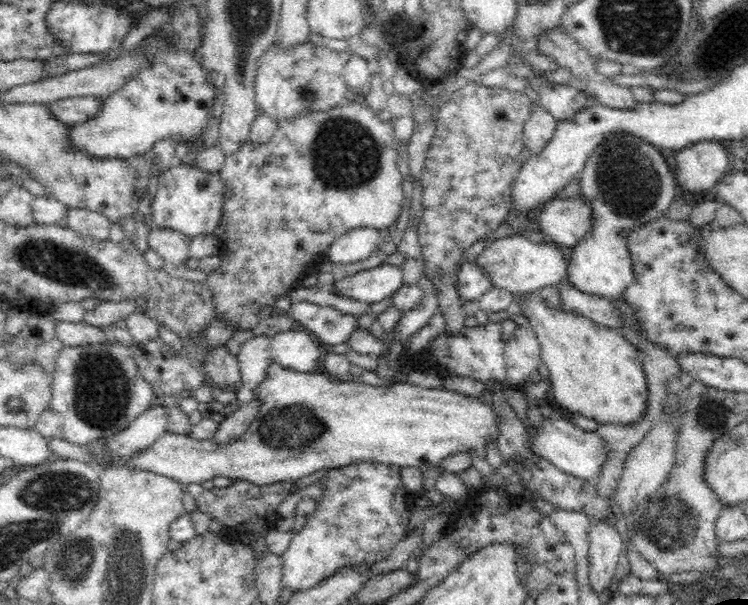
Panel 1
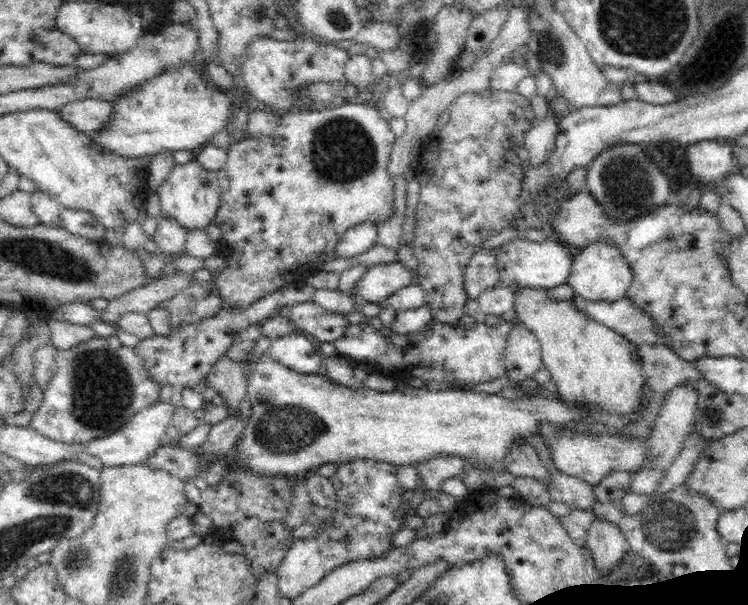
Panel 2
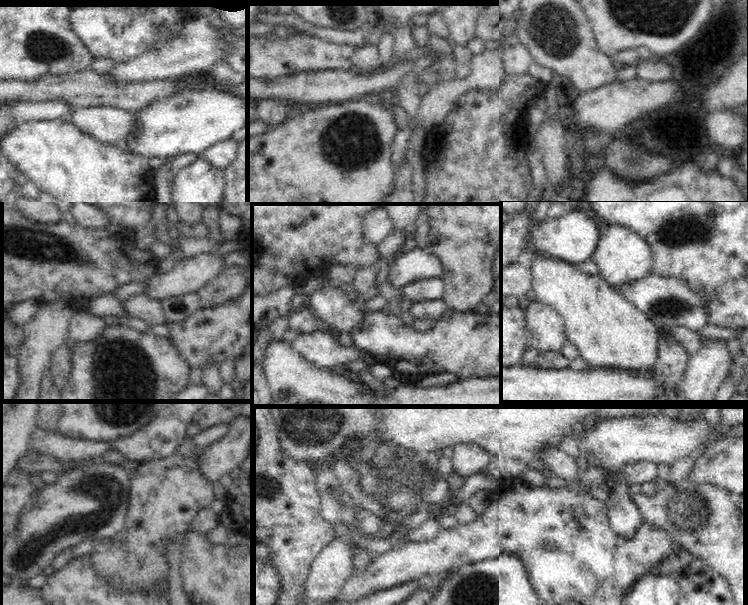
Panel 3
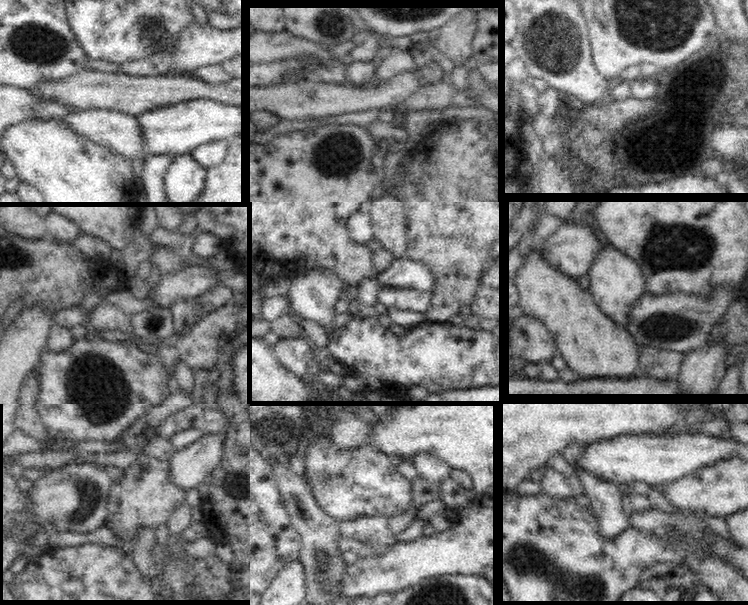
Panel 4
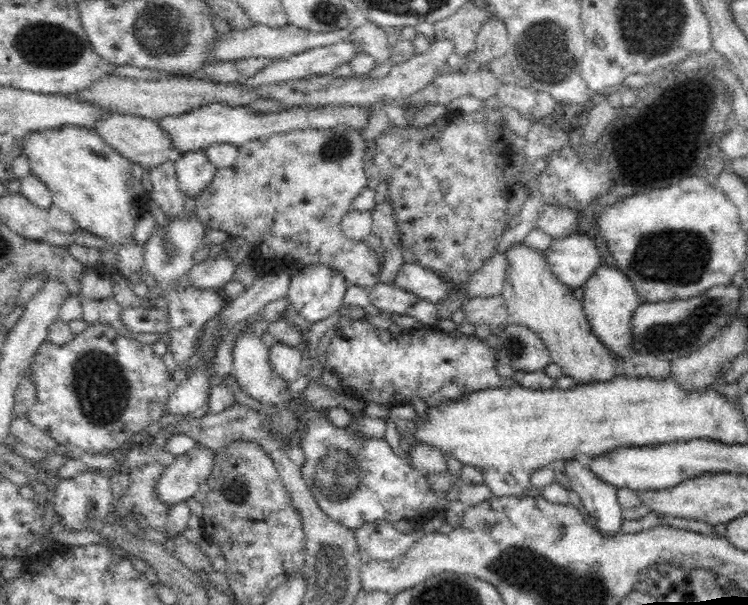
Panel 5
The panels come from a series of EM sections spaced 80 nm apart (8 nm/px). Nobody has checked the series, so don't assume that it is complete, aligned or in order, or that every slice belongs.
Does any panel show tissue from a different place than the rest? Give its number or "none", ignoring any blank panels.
none

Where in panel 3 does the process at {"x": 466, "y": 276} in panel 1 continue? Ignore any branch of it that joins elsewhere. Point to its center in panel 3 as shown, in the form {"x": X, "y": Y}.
{"x": 510, "y": 241}

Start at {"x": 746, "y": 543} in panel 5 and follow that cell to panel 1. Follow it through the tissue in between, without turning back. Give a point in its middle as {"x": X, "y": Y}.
{"x": 732, "y": 525}

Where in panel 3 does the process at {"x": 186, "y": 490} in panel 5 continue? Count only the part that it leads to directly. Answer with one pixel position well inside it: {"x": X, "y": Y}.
{"x": 215, "y": 461}

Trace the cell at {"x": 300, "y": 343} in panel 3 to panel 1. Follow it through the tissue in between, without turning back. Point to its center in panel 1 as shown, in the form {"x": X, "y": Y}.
{"x": 294, "y": 351}

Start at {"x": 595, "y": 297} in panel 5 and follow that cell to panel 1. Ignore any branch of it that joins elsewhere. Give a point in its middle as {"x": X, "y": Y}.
{"x": 628, "y": 182}

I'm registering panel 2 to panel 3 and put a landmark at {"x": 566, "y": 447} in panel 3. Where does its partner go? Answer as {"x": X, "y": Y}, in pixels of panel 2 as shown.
{"x": 549, "y": 462}

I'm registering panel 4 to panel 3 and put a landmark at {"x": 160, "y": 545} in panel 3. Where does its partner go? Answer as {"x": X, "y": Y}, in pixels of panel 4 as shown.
{"x": 135, "y": 544}

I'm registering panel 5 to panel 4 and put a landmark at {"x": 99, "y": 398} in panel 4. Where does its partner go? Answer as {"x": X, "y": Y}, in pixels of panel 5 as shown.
{"x": 102, "y": 393}

